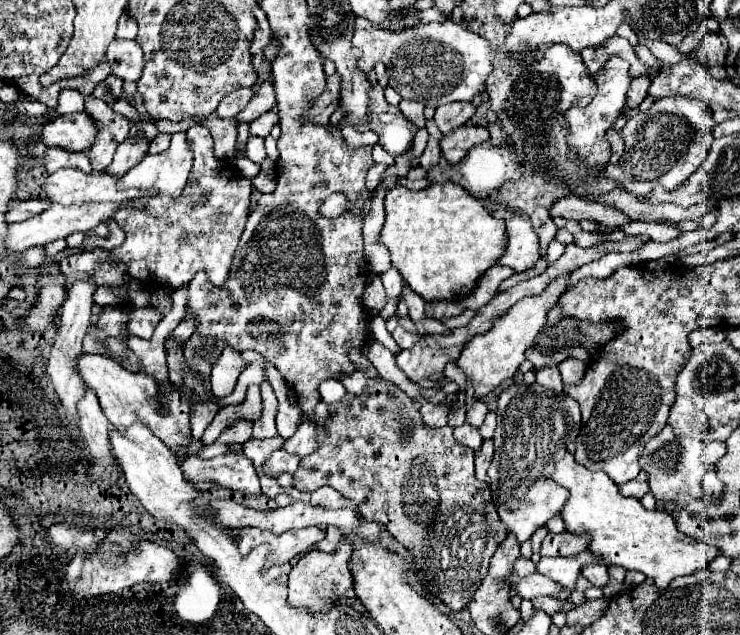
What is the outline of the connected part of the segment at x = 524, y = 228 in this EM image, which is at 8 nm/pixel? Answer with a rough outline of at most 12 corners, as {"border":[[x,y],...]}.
{"border":[[506,207],[496,209],[508,231],[498,265],[516,273],[540,259],[530,219]]}

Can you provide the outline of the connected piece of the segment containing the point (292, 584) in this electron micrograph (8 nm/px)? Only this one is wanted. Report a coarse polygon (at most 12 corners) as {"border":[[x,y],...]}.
{"border":[[354,545],[310,549],[290,571],[288,603],[328,607],[354,583]]}

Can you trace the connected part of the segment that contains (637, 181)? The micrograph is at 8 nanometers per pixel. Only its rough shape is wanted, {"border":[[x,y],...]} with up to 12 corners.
{"border":[[666,97],[622,129],[604,175],[680,187],[708,157],[712,109]]}

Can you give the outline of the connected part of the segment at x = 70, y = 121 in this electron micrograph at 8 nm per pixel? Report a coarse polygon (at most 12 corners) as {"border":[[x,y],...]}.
{"border":[[86,111],[44,125],[48,147],[86,151],[98,127]]}

